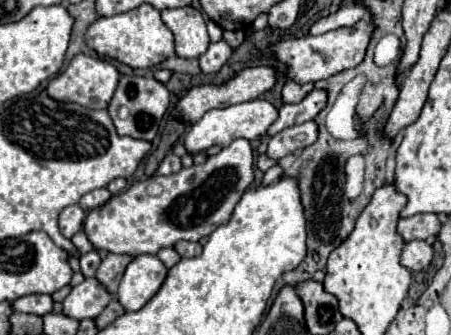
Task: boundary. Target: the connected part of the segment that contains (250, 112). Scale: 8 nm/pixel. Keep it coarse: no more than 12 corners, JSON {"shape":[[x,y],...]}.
{"shape":[[267,100],[209,110],[187,136],[189,154],[267,134]]}

